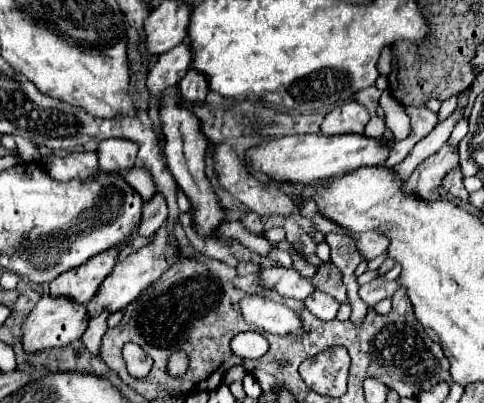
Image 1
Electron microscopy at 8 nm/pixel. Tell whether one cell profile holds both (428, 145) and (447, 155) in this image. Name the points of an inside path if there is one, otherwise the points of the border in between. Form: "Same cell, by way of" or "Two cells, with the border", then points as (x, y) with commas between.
Two cells, with the border (406, 182), (409, 180), (411, 173), (415, 170), (415, 167), (418, 167), (425, 159), (427, 159), (428, 156), (434, 155), (446, 142), (448, 142)

